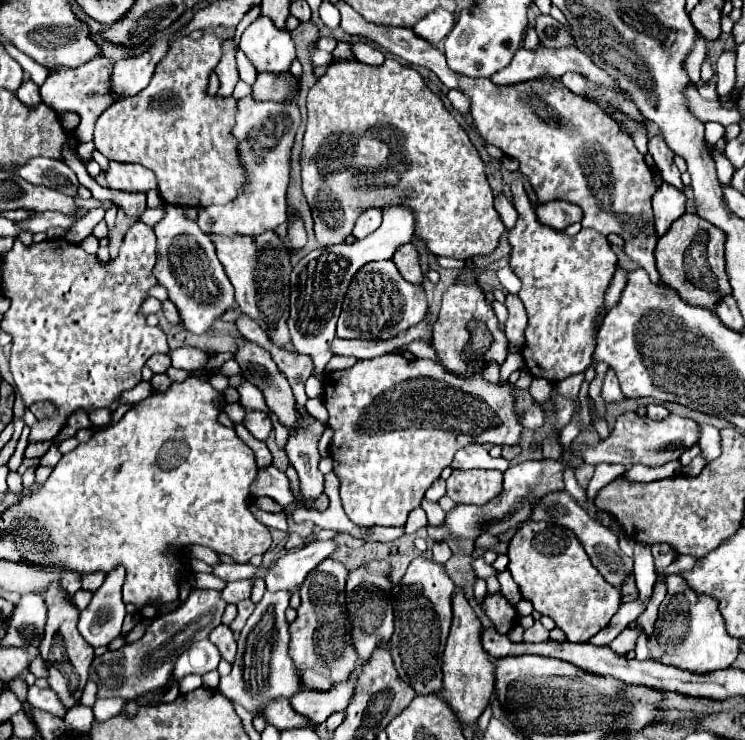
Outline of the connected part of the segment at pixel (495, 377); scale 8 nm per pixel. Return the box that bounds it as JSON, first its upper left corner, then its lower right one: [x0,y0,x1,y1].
[477,364,511,386]

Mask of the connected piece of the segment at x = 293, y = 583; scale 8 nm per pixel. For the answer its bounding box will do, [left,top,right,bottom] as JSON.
[265,540,335,592]

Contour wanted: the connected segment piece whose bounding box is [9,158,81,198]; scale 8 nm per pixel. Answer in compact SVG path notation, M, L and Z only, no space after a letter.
M33 158L25 166L17 166L17 168L13 166L9 170L13 170L31 184L43 184L47 188L65 192L67 196L73 198L77 196L77 188L81 186L75 172L61 160L53 160L53 158Z

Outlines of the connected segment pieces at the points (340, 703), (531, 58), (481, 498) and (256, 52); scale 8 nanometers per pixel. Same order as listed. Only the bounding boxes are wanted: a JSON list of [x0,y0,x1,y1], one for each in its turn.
[[291,670,357,724],[491,46,631,100],[447,470,503,504],[239,16,295,72]]

